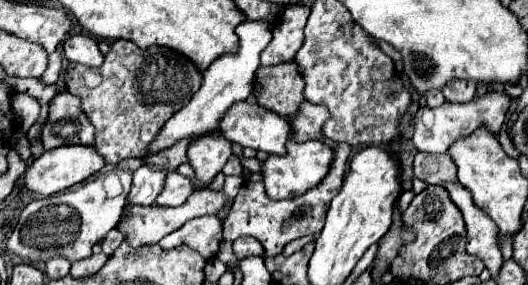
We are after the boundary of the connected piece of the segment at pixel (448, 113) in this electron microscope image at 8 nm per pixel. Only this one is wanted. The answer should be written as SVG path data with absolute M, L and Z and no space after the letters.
M492 90L492 92L486 92L484 96L476 96L470 104L450 104L450 102L446 102L440 108L422 106L422 108L418 108L418 112L414 116L412 144L420 152L444 154L456 138L468 136L478 126L486 126L490 132L498 134L500 128L502 128L502 122L504 122L504 114L508 110L508 102L510 102L510 96L506 92L502 94L502 92Z

